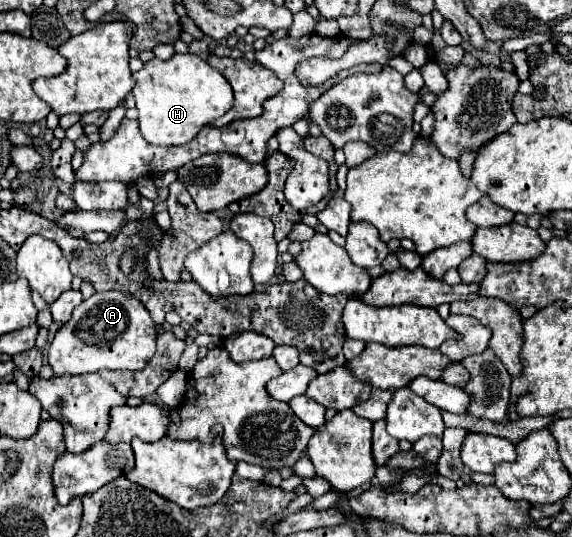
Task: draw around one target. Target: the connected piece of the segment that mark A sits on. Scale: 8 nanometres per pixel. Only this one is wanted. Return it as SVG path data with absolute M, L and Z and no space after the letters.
M106 291L84 299L72 313L70 323L54 335L48 351L48 363L56 375L82 375L100 369L140 371L156 353L156 323L150 321L146 307L130 293Z

